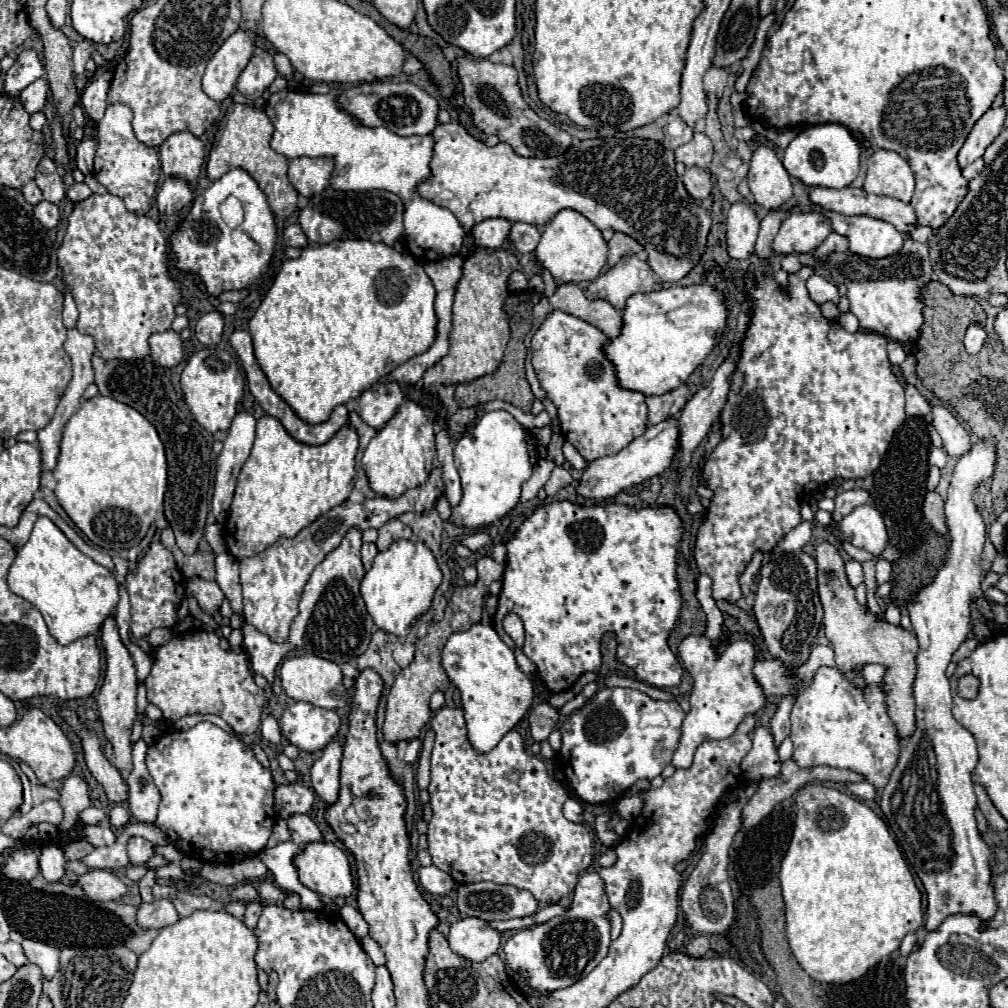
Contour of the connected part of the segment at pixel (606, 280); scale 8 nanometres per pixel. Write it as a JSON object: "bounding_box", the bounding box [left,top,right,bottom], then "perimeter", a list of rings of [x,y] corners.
{"bounding_box":[586,256,656,310],"perimeter":[[[624,256],[614,268],[598,276],[586,288],[590,300],[606,300],[616,310],[624,310],[626,300],[638,292],[652,292],[656,284],[652,268],[636,256]]]}

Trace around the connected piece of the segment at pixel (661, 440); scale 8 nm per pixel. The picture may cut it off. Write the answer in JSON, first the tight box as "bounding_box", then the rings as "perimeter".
{"bounding_box":[578,418,680,500],"perimeter":[[[668,418],[664,422],[658,422],[656,426],[650,426],[642,436],[634,438],[630,446],[620,450],[614,456],[604,456],[594,462],[590,462],[584,470],[584,478],[578,484],[578,494],[592,500],[606,500],[616,496],[620,490],[640,484],[646,478],[658,476],[664,470],[668,470],[678,454],[678,440],[680,438],[680,424],[676,418]]]}

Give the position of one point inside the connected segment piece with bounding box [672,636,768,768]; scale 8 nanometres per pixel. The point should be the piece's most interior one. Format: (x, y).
(725, 690)

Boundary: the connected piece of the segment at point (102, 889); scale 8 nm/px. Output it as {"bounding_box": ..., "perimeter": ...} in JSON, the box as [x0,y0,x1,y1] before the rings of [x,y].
{"bounding_box":[78,870,126,902],"perimeter":[[[90,870],[78,878],[80,886],[86,890],[88,898],[94,902],[118,900],[126,894],[126,884],[110,870]]]}

